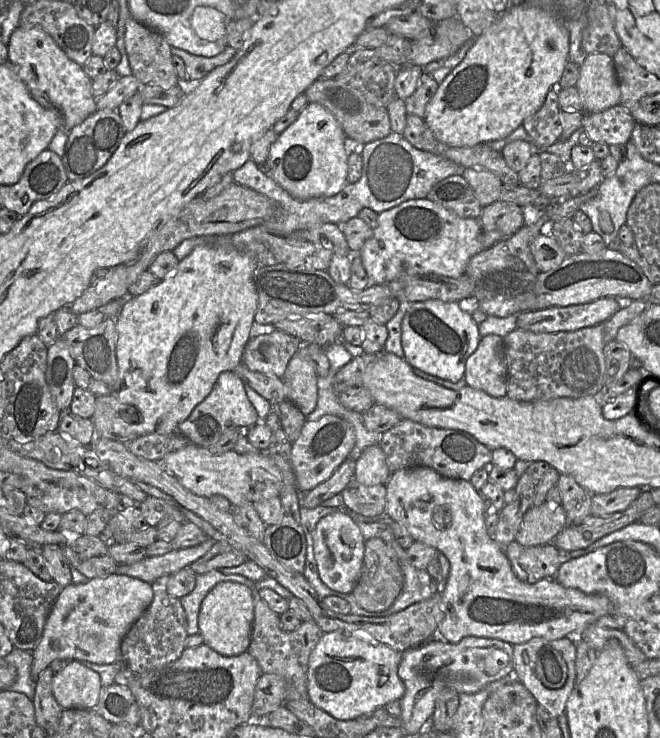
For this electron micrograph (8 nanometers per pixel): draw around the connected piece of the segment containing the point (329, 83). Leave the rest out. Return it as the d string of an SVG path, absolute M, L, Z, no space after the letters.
M318 78L304 93L310 102L317 102L330 111L345 134L361 144L384 138L392 132L387 109L369 103L358 90L345 82Z

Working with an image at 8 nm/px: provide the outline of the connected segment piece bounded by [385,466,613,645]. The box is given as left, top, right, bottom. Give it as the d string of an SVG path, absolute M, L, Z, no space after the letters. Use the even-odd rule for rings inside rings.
M417 466L392 473L386 483L386 516L405 528L415 541L423 542L442 552L450 563L447 581L436 592L442 601L443 619L438 626L442 639L457 643L467 636L499 639L512 645L532 638L555 640L577 637L588 625L602 616L611 616L613 606L602 594L586 594L566 588L555 579L543 578L534 583L520 579L505 552L487 534L485 500L470 481L442 476L432 468Z

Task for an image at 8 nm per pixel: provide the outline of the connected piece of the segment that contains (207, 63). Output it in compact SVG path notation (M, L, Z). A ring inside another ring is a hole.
M227 46L216 56L204 57L171 47L171 53L183 60L189 80L203 80L213 69L229 62L236 55L237 50Z

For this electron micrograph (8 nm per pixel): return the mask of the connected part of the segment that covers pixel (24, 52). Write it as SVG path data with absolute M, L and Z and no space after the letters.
M19 26L13 31L7 47L8 59L18 78L41 106L58 116L61 131L69 133L97 111L97 98L93 96L91 88L92 79L41 28Z

